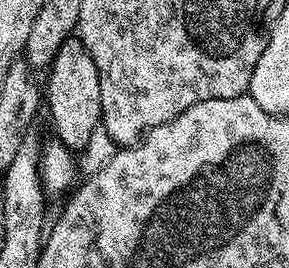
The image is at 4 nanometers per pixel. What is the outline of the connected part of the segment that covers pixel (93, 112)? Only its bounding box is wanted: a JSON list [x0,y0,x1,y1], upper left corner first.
[45,35,105,150]

